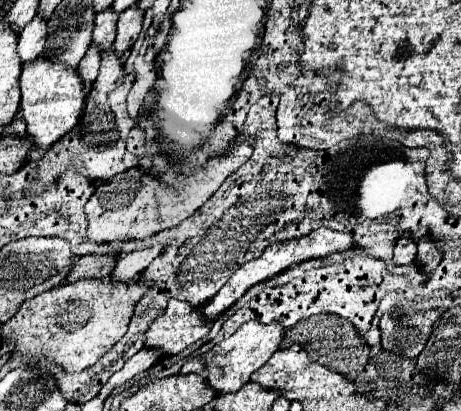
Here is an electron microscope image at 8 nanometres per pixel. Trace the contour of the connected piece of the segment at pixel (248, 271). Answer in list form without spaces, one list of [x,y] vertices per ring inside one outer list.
[[[318,228],[316,232],[312,232],[312,234],[304,236],[304,238],[298,238],[298,240],[272,244],[272,246],[268,246],[268,248],[264,250],[264,254],[262,254],[260,258],[256,258],[256,260],[252,260],[252,262],[246,262],[244,266],[240,266],[240,268],[234,272],[234,276],[218,290],[218,294],[216,294],[206,306],[202,306],[202,318],[208,320],[208,322],[214,320],[214,318],[218,318],[218,316],[220,316],[224,310],[228,310],[246,290],[250,290],[250,288],[252,288],[254,284],[258,284],[258,282],[264,282],[264,280],[268,280],[268,278],[274,278],[276,274],[280,274],[280,272],[284,272],[284,270],[288,270],[288,268],[294,268],[294,266],[298,266],[298,264],[302,264],[302,262],[306,262],[306,260],[326,258],[326,256],[330,256],[330,254],[334,254],[334,252],[342,252],[342,250],[348,250],[348,248],[352,248],[352,246],[354,246],[352,236],[342,234],[342,232],[334,232],[334,230],[328,230],[328,228]]]

